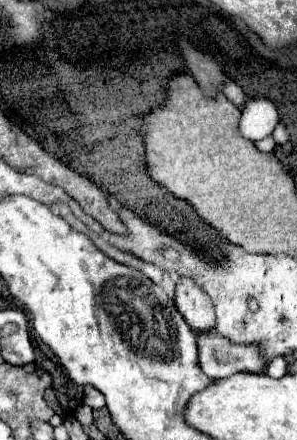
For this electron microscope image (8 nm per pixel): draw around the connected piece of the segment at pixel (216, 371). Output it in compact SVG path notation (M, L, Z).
M200 334L200 366L210 378L228 378L236 372L266 372L258 346L232 344L220 334Z

